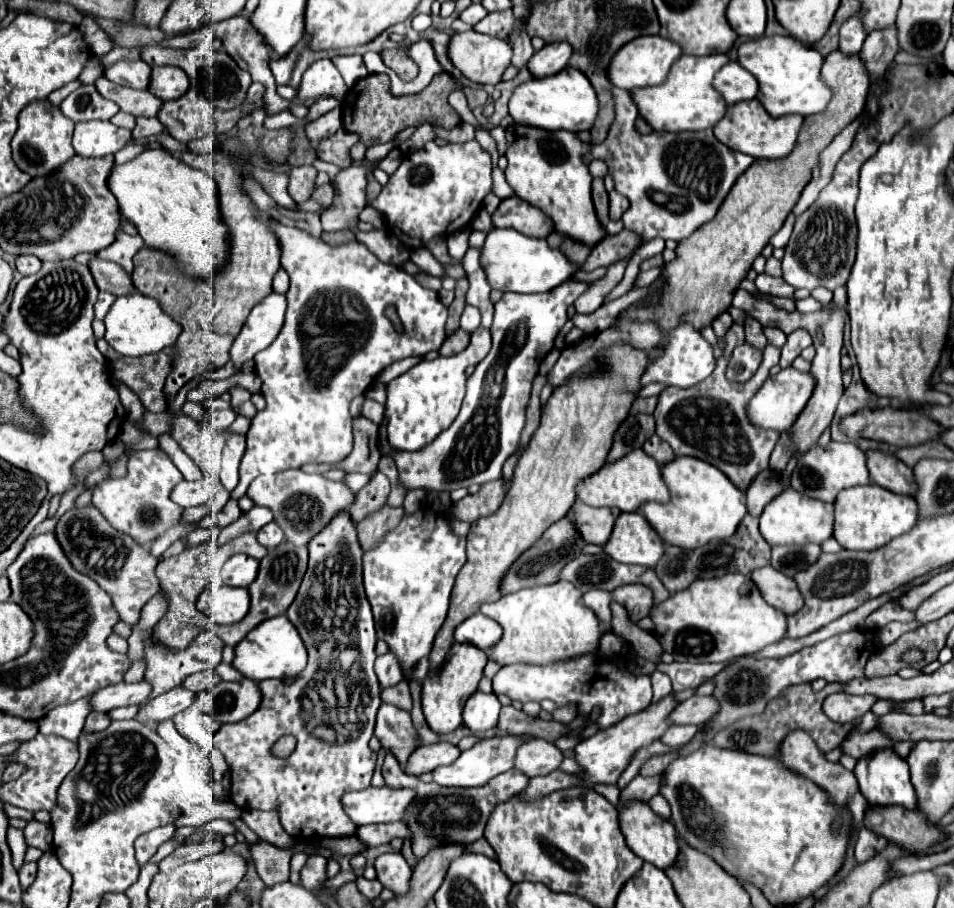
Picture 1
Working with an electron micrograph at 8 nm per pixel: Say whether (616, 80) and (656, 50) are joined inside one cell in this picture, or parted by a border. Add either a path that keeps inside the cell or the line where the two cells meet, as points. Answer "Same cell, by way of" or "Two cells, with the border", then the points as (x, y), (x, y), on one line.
Same cell, by way of (637, 70)

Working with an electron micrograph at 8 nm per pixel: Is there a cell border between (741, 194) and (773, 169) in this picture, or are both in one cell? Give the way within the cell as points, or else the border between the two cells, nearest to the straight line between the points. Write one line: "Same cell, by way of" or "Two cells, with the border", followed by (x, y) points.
Same cell, by way of (751, 176)

